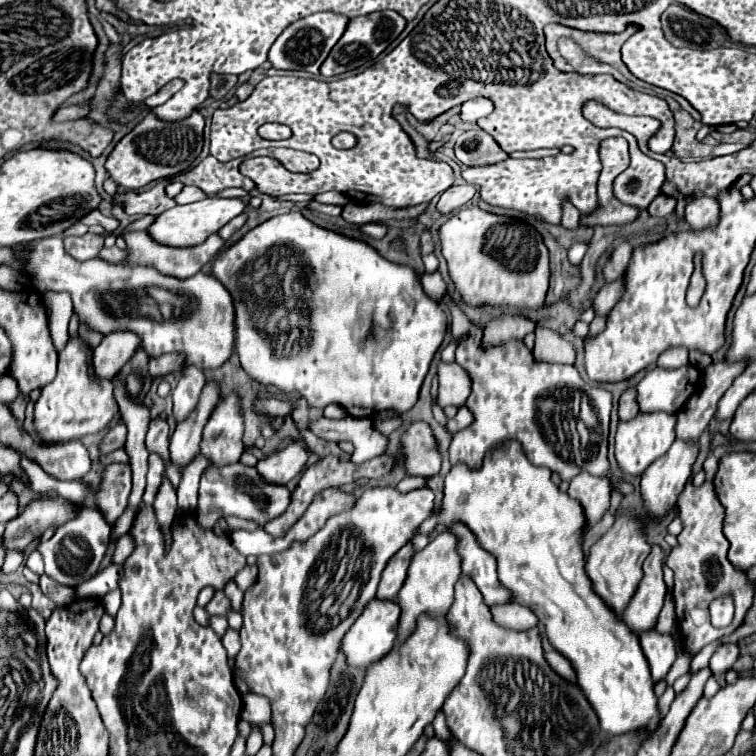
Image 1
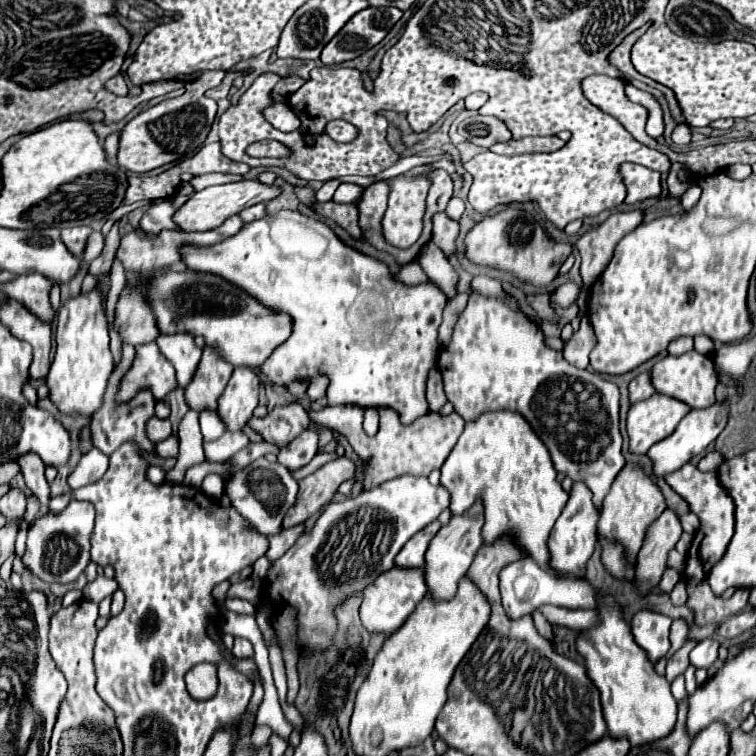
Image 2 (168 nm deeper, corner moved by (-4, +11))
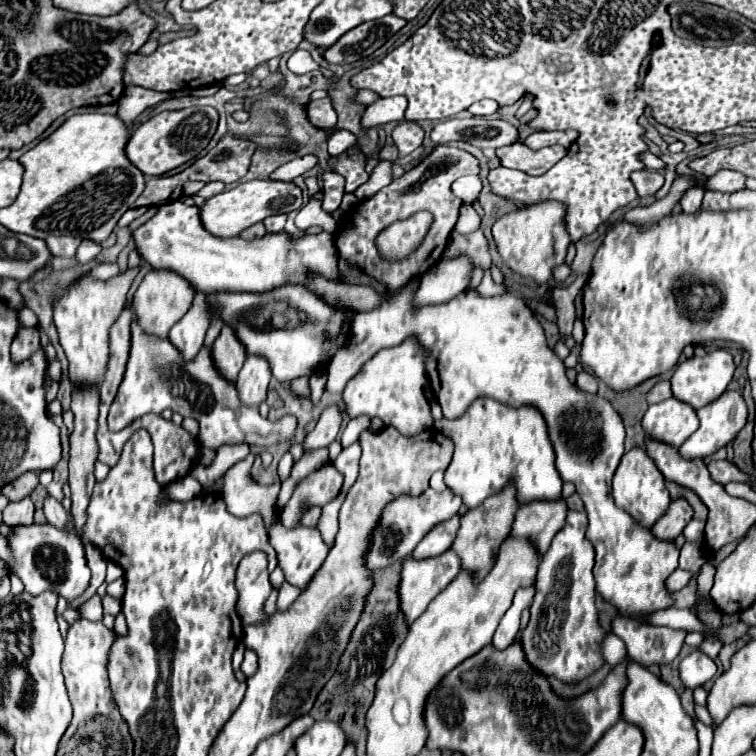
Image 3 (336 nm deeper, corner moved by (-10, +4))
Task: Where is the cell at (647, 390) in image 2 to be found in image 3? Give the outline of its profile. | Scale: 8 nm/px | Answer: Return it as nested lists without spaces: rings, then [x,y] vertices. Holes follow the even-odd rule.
[[[658,381],[648,393],[646,393],[646,401],[648,403],[660,403],[664,399],[670,399],[672,391],[670,391],[670,381]]]

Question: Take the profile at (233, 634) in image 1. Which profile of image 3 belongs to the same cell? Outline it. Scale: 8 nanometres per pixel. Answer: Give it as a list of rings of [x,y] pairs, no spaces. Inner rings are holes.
[[[246,649],[246,655],[244,655],[244,661],[242,661],[242,671],[246,677],[254,675],[256,673],[256,667],[258,667],[258,657],[254,651]]]

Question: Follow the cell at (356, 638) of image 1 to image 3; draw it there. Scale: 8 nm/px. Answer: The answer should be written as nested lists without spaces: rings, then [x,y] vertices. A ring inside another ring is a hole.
[[[446,551],[434,559],[406,559],[402,563],[402,571],[400,571],[400,583],[398,583],[398,599],[400,599],[400,611],[404,613],[404,619],[408,625],[414,623],[414,619],[418,619],[422,615],[422,611],[426,611],[428,603],[442,591],[446,589],[446,585],[460,573],[460,561],[452,551]]]

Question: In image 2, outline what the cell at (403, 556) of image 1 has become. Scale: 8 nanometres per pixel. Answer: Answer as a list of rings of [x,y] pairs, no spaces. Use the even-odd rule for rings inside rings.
[[[434,520],[434,524],[428,524],[422,532],[418,532],[418,536],[414,536],[414,540],[410,540],[410,544],[406,544],[406,548],[402,548],[402,552],[396,556],[394,562],[398,566],[412,566],[412,568],[422,566],[428,544],[440,528],[442,528],[442,524],[438,520]]]

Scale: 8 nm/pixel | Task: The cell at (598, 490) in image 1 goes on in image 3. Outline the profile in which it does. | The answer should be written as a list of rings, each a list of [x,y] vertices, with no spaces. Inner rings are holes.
[[[568,511],[566,525],[556,533],[548,553],[538,565],[530,625],[520,633],[530,665],[548,677],[556,675],[566,683],[588,677],[604,663],[600,655],[604,629],[598,623],[598,611],[594,605],[596,589],[592,569],[596,553],[586,539],[586,525],[588,519],[584,511]]]

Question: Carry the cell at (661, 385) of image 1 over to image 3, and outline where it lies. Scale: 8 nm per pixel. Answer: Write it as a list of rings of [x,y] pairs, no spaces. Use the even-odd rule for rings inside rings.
[[[718,349],[718,351],[712,351],[704,357],[692,357],[692,359],[686,359],[684,363],[680,363],[672,377],[670,377],[670,383],[672,383],[672,395],[676,399],[680,399],[682,403],[688,403],[692,405],[694,409],[700,409],[708,403],[712,403],[714,399],[720,397],[720,393],[726,391],[728,383],[732,381],[732,375],[734,375],[734,361],[732,361],[732,355],[724,349]]]

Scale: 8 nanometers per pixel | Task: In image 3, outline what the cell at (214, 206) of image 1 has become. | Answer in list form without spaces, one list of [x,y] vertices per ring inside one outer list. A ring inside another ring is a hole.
[[[246,181],[236,185],[230,191],[224,191],[216,197],[210,197],[200,207],[200,219],[206,231],[216,237],[236,237],[246,227],[262,221],[268,215],[290,213],[302,207],[302,191],[294,183],[282,181]]]

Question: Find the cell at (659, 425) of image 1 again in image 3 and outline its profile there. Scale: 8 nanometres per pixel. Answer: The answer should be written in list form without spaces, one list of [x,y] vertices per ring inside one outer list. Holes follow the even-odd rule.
[[[672,397],[650,405],[644,413],[642,427],[648,439],[680,447],[698,429],[698,417],[688,403],[680,403]]]

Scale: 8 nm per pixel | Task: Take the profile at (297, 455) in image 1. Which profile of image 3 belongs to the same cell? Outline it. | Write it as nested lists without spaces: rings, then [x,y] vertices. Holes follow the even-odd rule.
[[[328,407],[324,409],[322,417],[318,419],[316,427],[308,433],[308,437],[304,439],[304,453],[310,453],[310,451],[316,451],[320,447],[328,447],[336,435],[338,435],[338,429],[340,429],[340,409],[338,407]]]

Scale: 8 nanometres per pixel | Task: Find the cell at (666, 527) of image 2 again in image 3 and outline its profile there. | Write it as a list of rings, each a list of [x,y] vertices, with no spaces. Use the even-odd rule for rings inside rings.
[[[676,499],[670,503],[668,511],[652,525],[652,535],[662,541],[674,541],[678,535],[682,535],[684,527],[692,519],[692,507],[686,503],[686,499]]]

